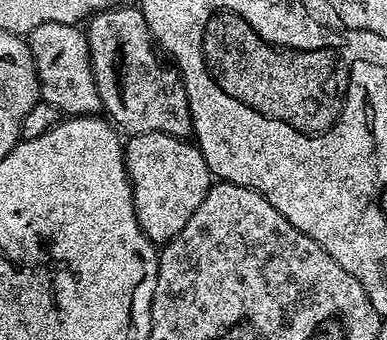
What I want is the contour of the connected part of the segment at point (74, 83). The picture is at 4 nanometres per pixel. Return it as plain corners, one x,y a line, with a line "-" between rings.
43,22
27,33
27,43
39,78
41,100
55,106
66,117
96,116
102,111
95,86
93,63
89,53
89,37
77,24

